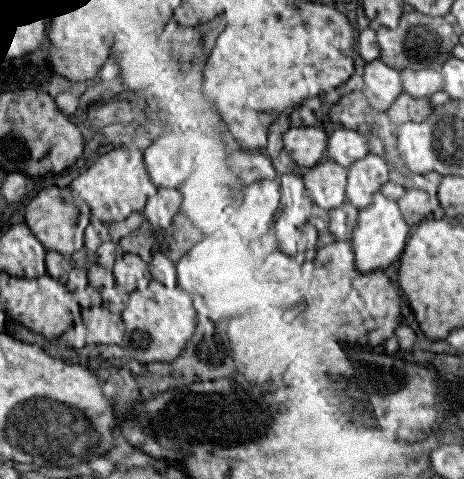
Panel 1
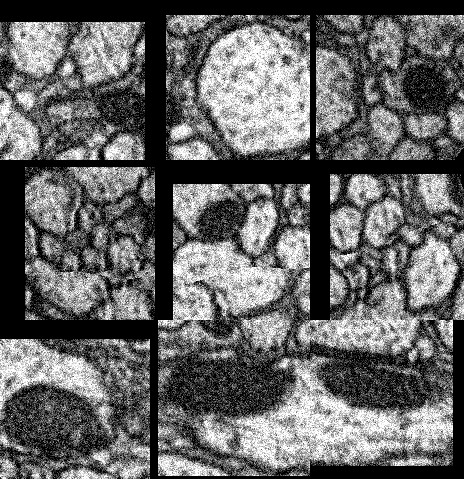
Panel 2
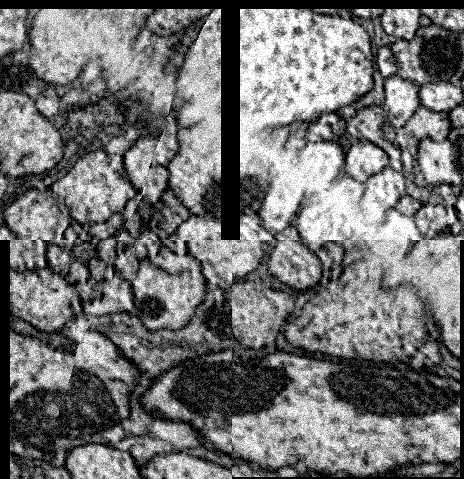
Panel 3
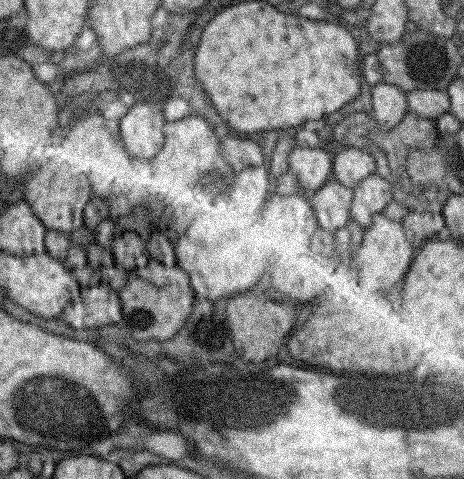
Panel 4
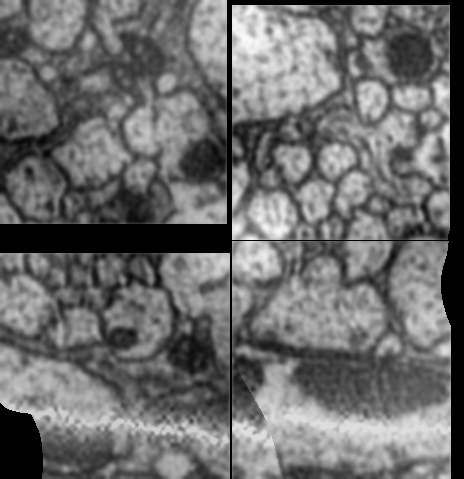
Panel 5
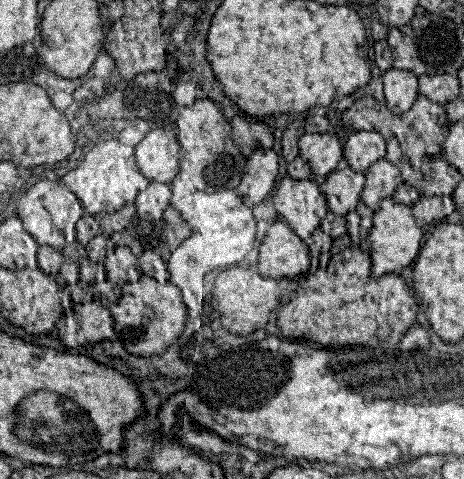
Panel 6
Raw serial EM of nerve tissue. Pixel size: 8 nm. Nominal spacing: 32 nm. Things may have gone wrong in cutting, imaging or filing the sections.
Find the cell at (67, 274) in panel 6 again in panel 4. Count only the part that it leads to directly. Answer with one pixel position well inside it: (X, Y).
(76, 259)

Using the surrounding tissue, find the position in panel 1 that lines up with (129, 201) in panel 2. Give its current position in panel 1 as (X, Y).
(136, 220)

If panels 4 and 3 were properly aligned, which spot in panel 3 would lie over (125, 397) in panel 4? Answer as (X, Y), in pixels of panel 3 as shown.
(137, 385)

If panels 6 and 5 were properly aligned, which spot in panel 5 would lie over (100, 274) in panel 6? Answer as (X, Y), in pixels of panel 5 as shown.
(89, 278)

